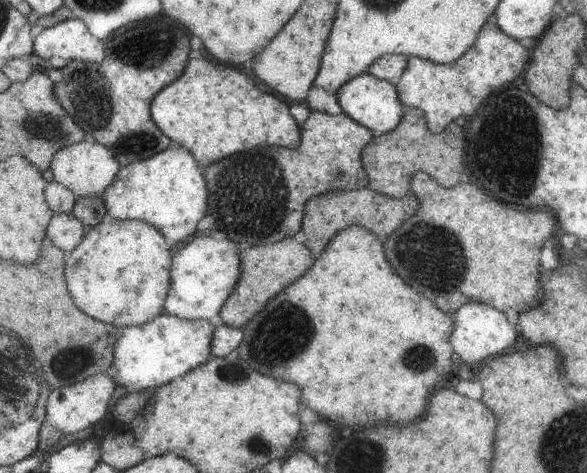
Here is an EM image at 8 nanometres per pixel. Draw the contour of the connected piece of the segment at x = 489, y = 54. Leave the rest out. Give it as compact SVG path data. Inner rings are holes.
M492 19L483 27L477 42L468 55L463 55L451 64L437 64L432 60L418 56L409 56L405 74L398 82L400 99L404 105L420 108L430 119L428 125L434 133L444 131L454 119L470 117L478 111L492 93L516 81L524 75L530 60L528 59L529 43L521 42L500 29Z

